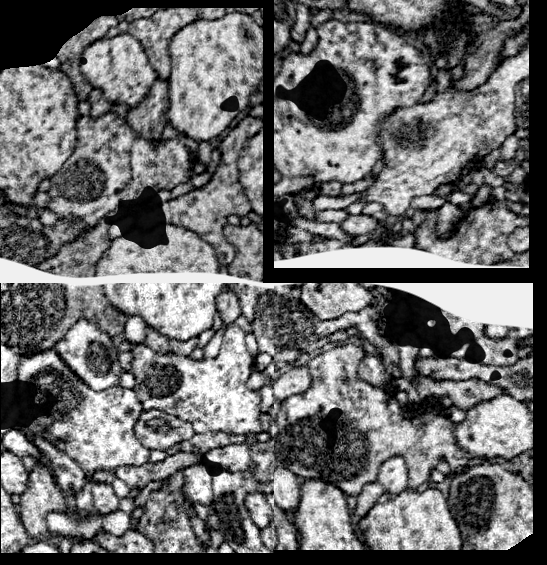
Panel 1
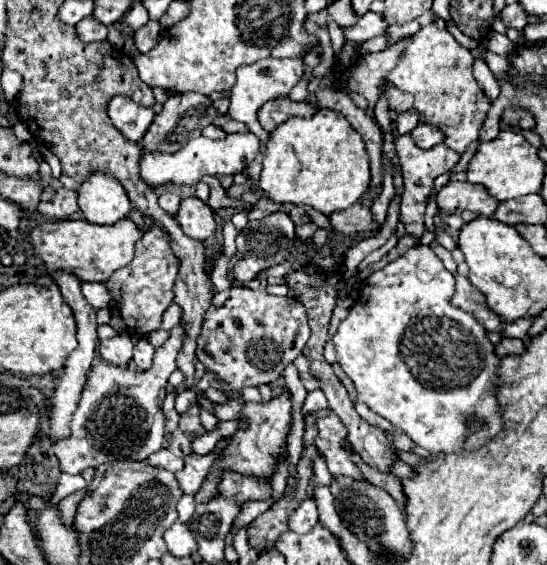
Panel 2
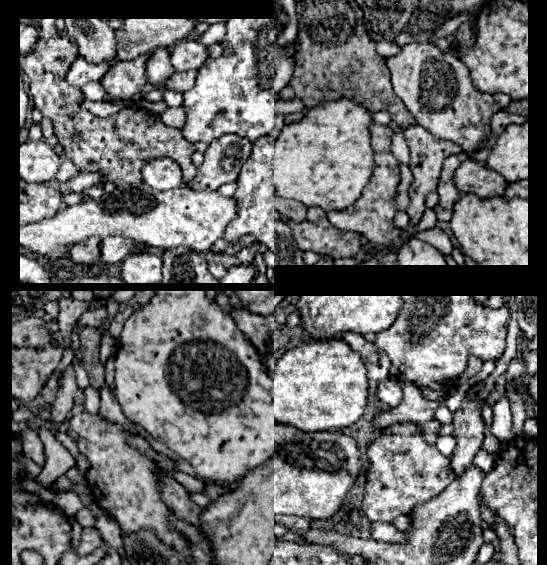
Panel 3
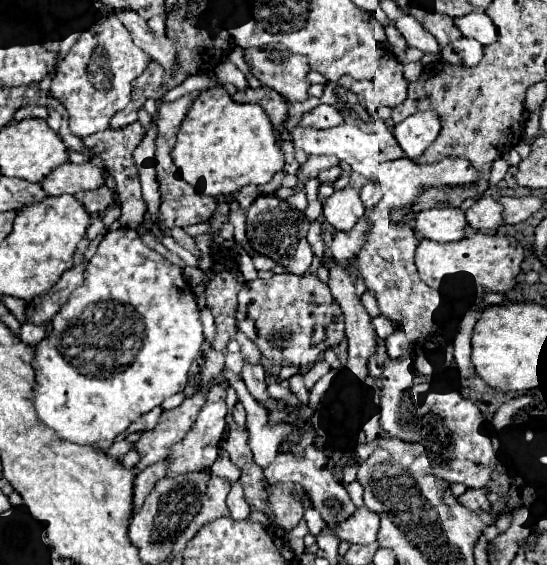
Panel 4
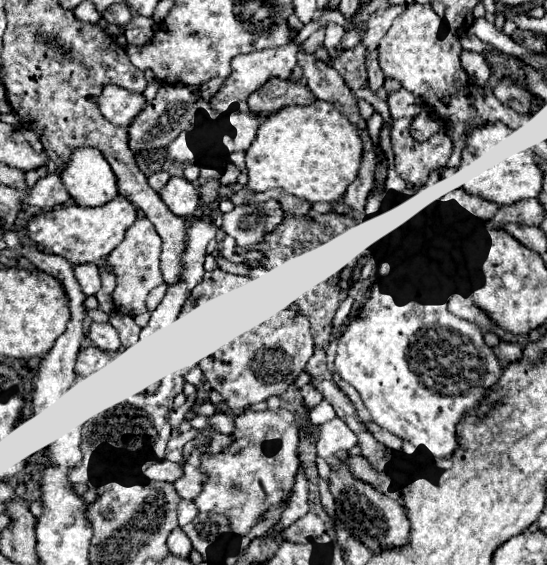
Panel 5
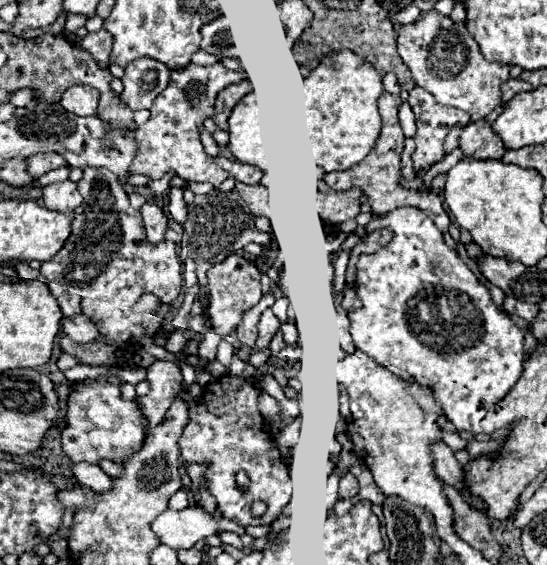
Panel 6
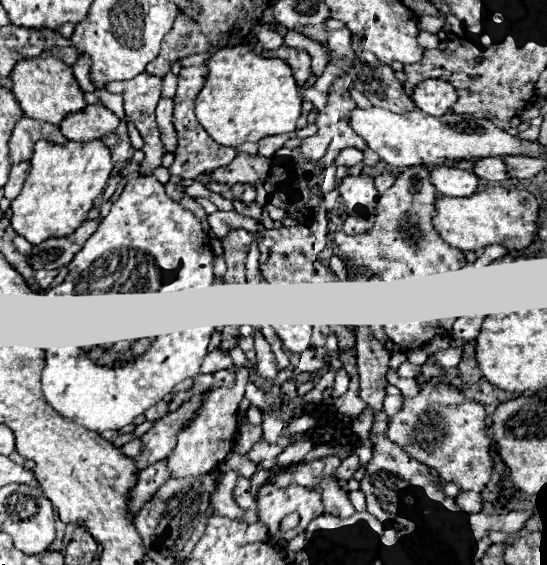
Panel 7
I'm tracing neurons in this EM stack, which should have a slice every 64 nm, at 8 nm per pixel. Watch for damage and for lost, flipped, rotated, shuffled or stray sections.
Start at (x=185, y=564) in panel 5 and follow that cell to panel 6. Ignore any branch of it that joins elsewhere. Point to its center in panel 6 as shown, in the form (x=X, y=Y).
(x=188, y=557)

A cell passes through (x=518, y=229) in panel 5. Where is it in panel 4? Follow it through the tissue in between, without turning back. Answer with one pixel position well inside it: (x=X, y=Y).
(x=2, y=222)

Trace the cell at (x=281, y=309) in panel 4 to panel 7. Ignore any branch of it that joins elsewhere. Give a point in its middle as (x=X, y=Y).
(x=298, y=265)

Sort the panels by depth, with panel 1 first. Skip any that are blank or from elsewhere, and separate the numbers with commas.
1, 6, 3, 7, 4, 2, 5

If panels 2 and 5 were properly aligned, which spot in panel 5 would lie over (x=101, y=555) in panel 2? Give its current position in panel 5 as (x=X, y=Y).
(x=106, y=562)

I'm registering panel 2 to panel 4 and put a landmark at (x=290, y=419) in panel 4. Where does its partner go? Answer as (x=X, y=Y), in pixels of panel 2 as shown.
(x=254, y=434)

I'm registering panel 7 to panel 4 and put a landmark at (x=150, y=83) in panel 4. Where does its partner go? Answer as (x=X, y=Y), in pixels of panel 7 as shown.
(x=179, y=43)

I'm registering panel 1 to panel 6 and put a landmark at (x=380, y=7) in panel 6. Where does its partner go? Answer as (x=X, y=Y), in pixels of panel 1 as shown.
(x=48, y=253)

